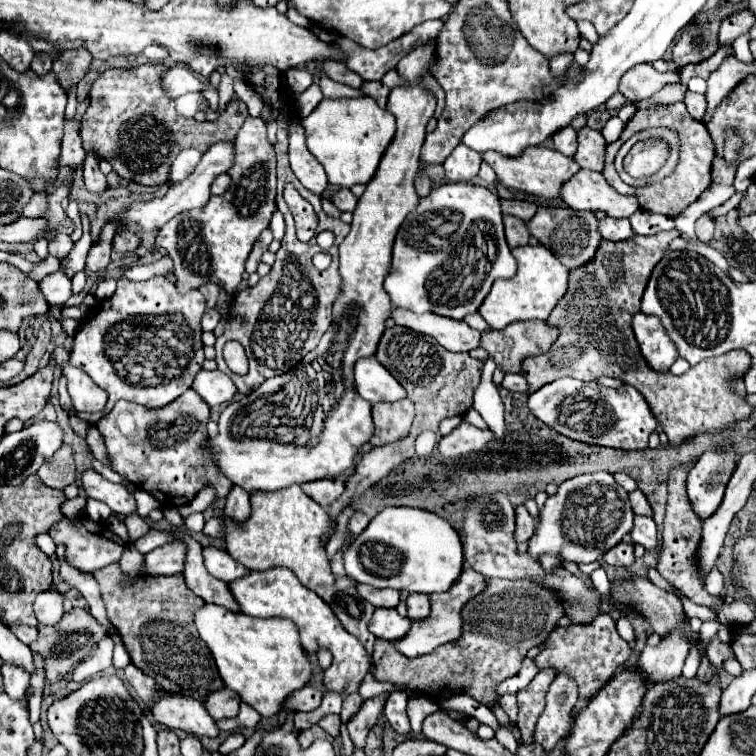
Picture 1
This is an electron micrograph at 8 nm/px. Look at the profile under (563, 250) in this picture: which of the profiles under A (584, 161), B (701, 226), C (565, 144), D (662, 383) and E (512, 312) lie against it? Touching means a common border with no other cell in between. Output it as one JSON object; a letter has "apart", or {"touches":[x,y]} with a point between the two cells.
{"A":"apart","B":"apart","C":"apart","D":{"touches":[592,258]},"E":{"touches":[554,255]}}

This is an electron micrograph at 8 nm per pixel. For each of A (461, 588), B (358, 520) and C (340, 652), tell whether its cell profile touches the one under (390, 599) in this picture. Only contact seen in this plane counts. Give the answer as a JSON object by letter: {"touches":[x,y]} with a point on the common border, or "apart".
{"A":"apart","B":"apart","C":"apart"}

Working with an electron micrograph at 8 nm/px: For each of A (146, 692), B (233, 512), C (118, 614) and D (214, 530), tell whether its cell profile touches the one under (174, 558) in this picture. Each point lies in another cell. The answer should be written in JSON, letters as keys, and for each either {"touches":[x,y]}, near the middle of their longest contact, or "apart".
{"A":"apart","B":"apart","C":{"touches":[160,574]},"D":"apart"}

